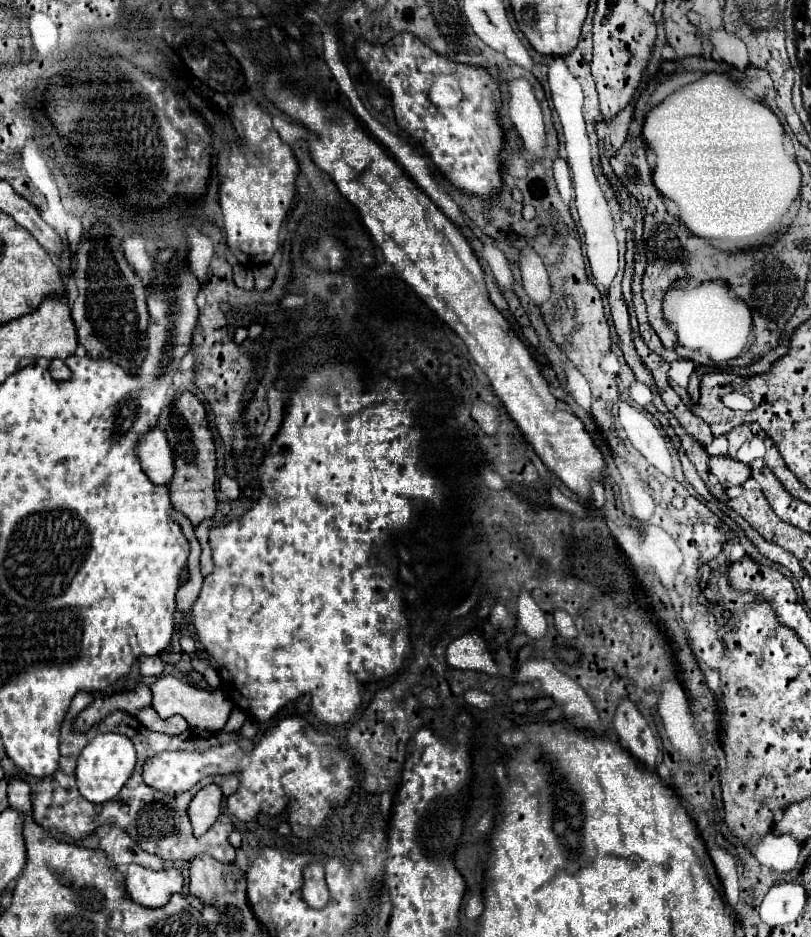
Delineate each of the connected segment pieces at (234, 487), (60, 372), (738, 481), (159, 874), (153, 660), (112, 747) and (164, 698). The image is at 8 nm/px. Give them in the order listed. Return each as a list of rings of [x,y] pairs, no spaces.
[[[222,475],[220,477],[220,491],[222,491],[222,495],[224,497],[228,497],[228,499],[236,499],[238,497],[238,483],[232,479],[232,477],[228,477],[228,475]]]
[[[58,359],[50,363],[50,373],[52,373],[52,377],[54,377],[56,381],[64,381],[72,377],[72,371],[70,371],[62,361],[58,361]]]
[[[710,457],[710,473],[714,473],[724,487],[738,487],[750,477],[750,467],[730,457]]]
[[[130,865],[126,873],[126,891],[134,903],[144,907],[162,907],[168,897],[182,893],[184,877],[178,869],[150,871],[140,865]]]
[[[148,657],[146,661],[140,663],[140,673],[144,677],[160,677],[164,669],[164,661],[160,657]]]
[[[112,732],[99,733],[78,757],[78,767],[76,767],[78,791],[84,799],[92,803],[110,801],[112,797],[118,795],[128,777],[134,773],[134,767],[136,767],[136,749],[128,737]]]
[[[160,677],[150,685],[150,689],[152,689],[152,707],[162,719],[168,719],[172,715],[182,715],[184,719],[188,719],[190,727],[194,727],[194,729],[220,731],[226,725],[226,721],[232,713],[232,707],[234,707],[222,689],[218,689],[218,691],[196,689],[176,677]]]

